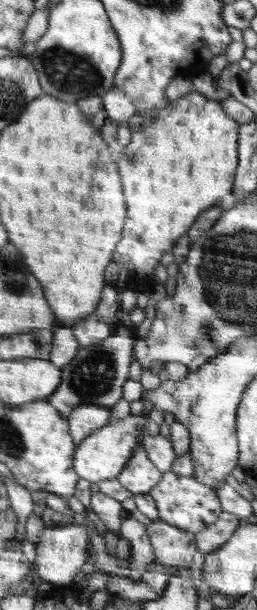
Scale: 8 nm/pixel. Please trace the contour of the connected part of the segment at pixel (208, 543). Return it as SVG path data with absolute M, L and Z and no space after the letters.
M221 513L219 519L195 534L196 547L199 554L215 551L229 541L233 532L241 525L240 519L232 513Z

